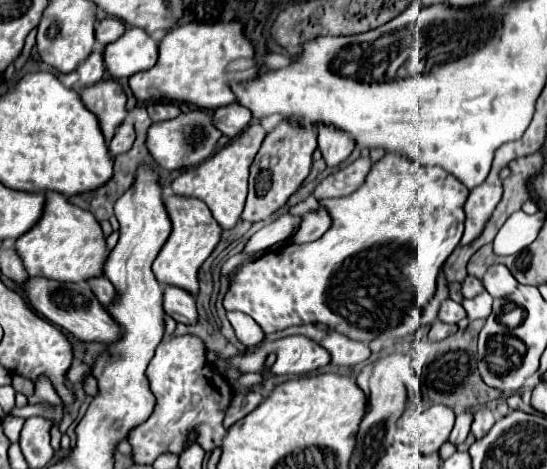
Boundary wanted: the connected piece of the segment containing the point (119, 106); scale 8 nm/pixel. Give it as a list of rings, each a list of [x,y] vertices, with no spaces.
[[[108,79],[96,83],[94,87],[86,87],[86,91],[82,93],[82,103],[98,117],[100,131],[106,143],[110,143],[116,129],[126,119],[126,95],[120,83]]]

